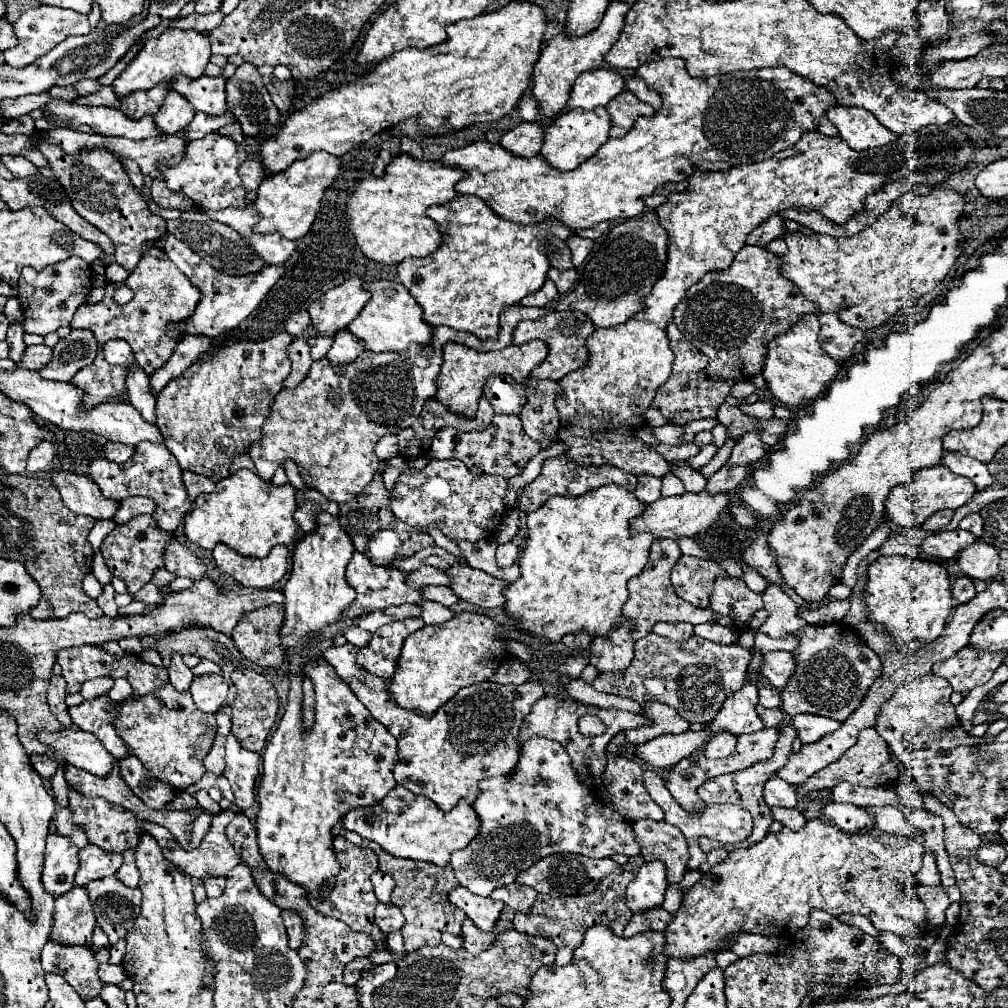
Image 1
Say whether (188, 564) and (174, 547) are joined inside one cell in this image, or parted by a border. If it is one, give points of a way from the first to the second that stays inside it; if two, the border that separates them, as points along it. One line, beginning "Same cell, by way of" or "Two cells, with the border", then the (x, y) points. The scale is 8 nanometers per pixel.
Same cell, by way of (182, 555)

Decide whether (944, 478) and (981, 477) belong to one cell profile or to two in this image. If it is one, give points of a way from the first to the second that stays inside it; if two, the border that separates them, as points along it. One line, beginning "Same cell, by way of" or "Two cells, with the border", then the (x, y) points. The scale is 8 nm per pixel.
Two cells, with the border (940, 464), (951, 469), (957, 475), (968, 477), (979, 491)

